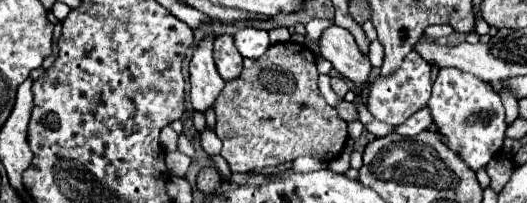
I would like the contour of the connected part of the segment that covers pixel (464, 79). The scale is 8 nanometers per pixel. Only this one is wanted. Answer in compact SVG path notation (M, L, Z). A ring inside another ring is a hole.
M440 69L432 85L428 109L432 113L432 123L436 125L440 141L456 151L456 155L460 155L474 173L484 169L490 159L500 153L506 139L504 105L498 91L490 83L480 81L476 75L464 73L460 69Z

